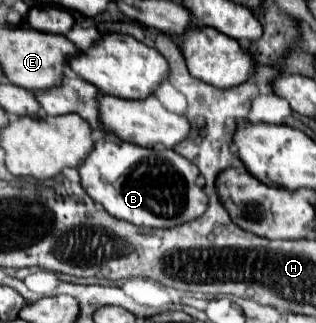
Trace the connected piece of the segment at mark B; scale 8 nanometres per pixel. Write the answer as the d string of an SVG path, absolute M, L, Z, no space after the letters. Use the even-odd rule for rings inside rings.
M99 138L91 150L91 154L85 158L83 166L79 168L81 174L81 184L85 192L99 202L111 216L131 222L135 226L145 226L145 228L173 228L185 222L193 222L201 218L209 206L207 194L203 186L199 184L199 168L177 154L175 150L167 148L141 148L129 142L123 142L121 138Z

